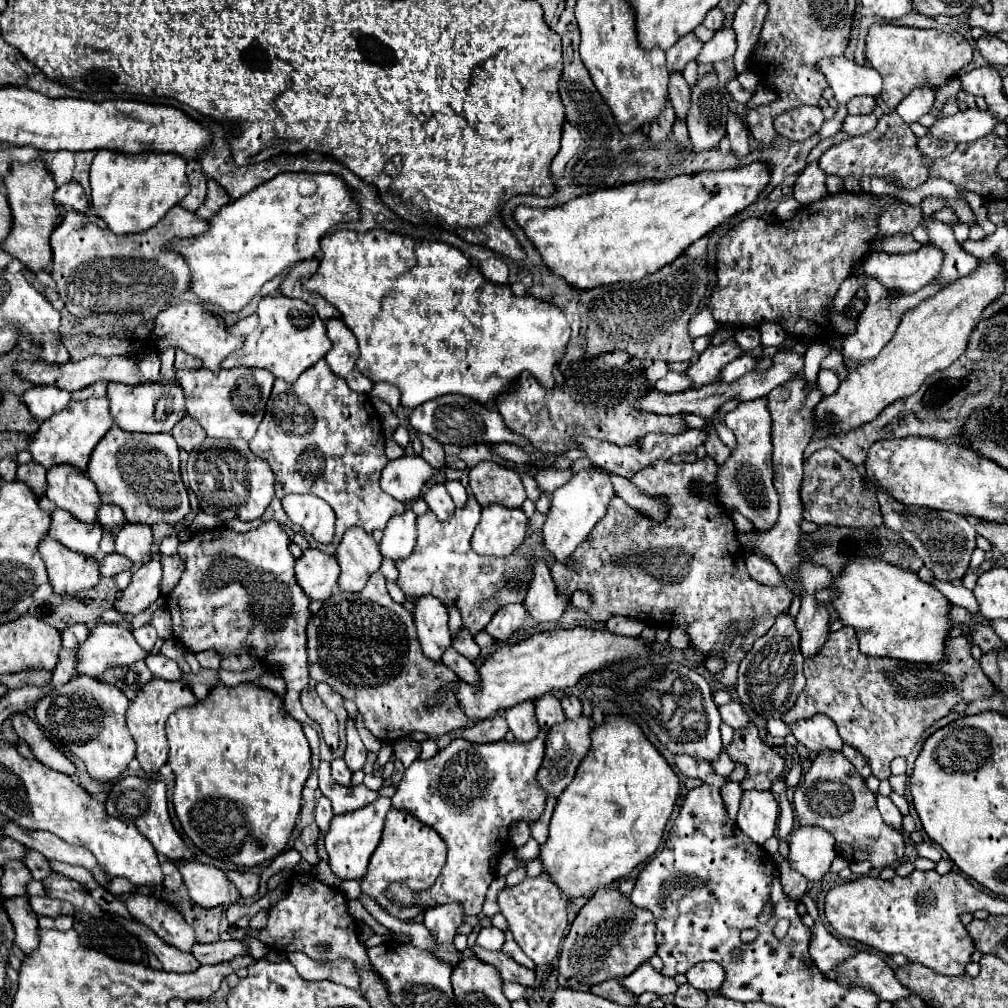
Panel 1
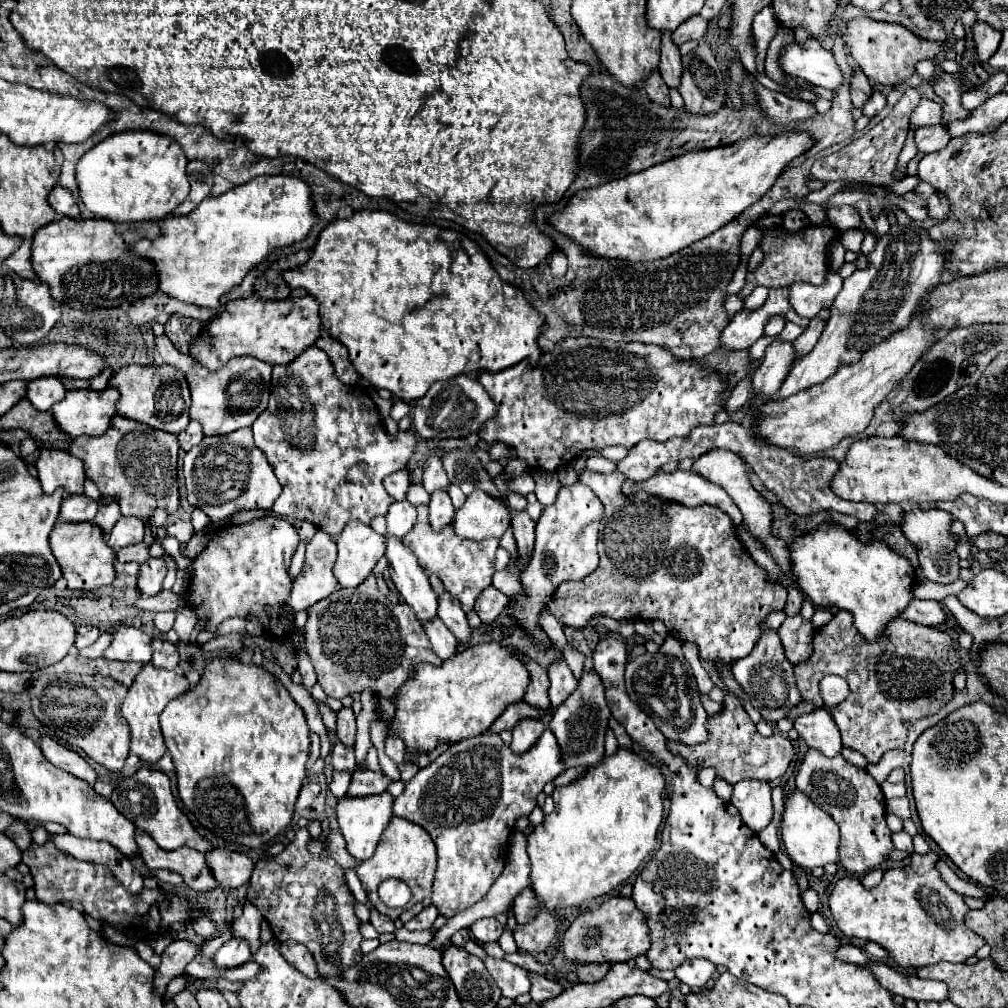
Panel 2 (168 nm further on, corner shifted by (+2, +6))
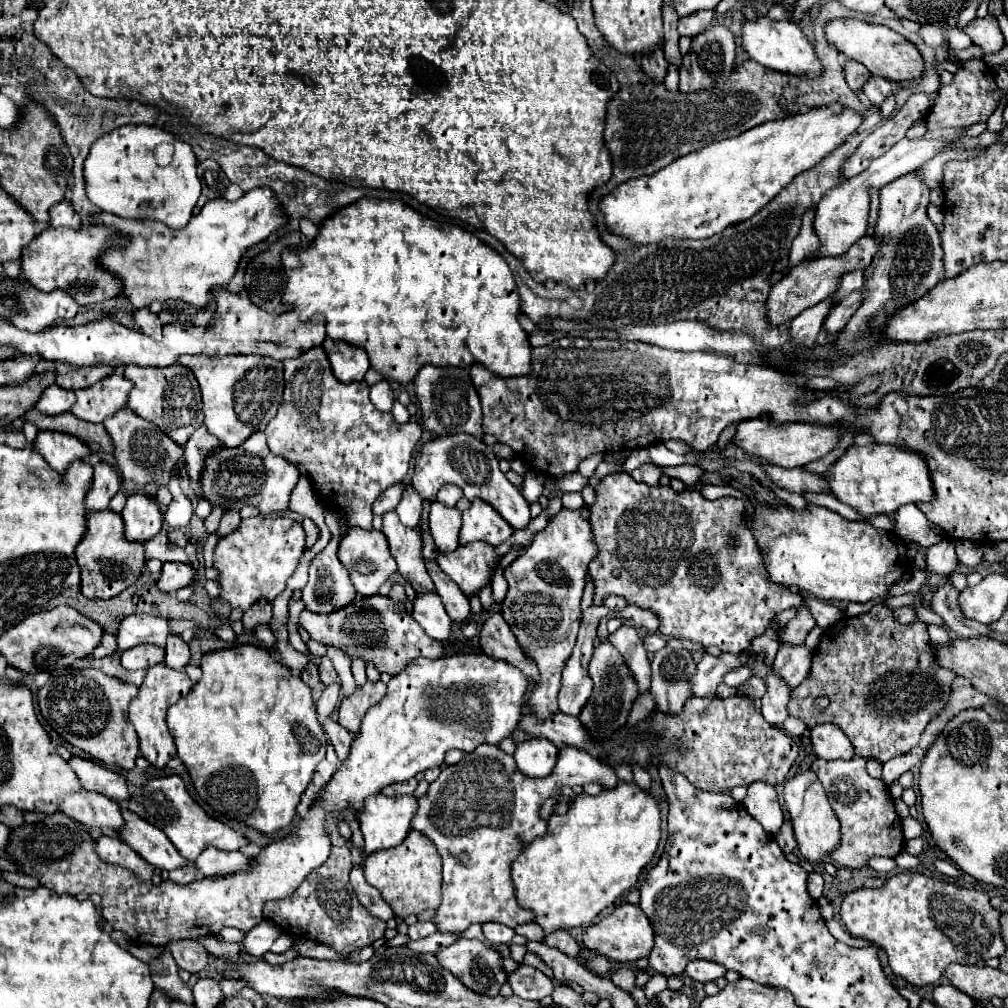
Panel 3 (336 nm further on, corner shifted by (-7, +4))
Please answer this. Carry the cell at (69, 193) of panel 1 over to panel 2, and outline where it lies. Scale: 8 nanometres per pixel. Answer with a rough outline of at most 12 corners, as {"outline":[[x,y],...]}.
{"outline":[[61,186],[47,198],[51,208],[67,218],[79,218],[75,198]]}

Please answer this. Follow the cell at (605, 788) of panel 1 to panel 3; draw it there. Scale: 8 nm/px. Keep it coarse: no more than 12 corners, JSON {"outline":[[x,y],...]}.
{"outline":[[636,782],[582,792],[514,860],[544,932],[584,926],[662,836]]}

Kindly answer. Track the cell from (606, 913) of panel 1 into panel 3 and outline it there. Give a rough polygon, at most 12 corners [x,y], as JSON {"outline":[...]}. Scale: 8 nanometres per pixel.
{"outline":[[624,902],[590,924],[582,942],[614,962],[650,956],[654,930]]}

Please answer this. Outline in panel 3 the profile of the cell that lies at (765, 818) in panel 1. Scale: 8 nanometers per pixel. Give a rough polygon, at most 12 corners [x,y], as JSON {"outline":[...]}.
{"outline":[[752,782],[744,808],[768,834],[784,822],[776,788]]}

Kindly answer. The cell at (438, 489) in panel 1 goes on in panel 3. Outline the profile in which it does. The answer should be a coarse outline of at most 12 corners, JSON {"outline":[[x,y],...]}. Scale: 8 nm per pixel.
{"outline":[[432,502],[430,532],[438,550],[458,548],[462,512]]}

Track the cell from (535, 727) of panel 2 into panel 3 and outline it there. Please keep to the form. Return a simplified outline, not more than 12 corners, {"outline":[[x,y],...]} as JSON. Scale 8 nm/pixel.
{"outline":[[546,738],[518,744],[514,760],[522,774],[552,772],[558,748]]}

